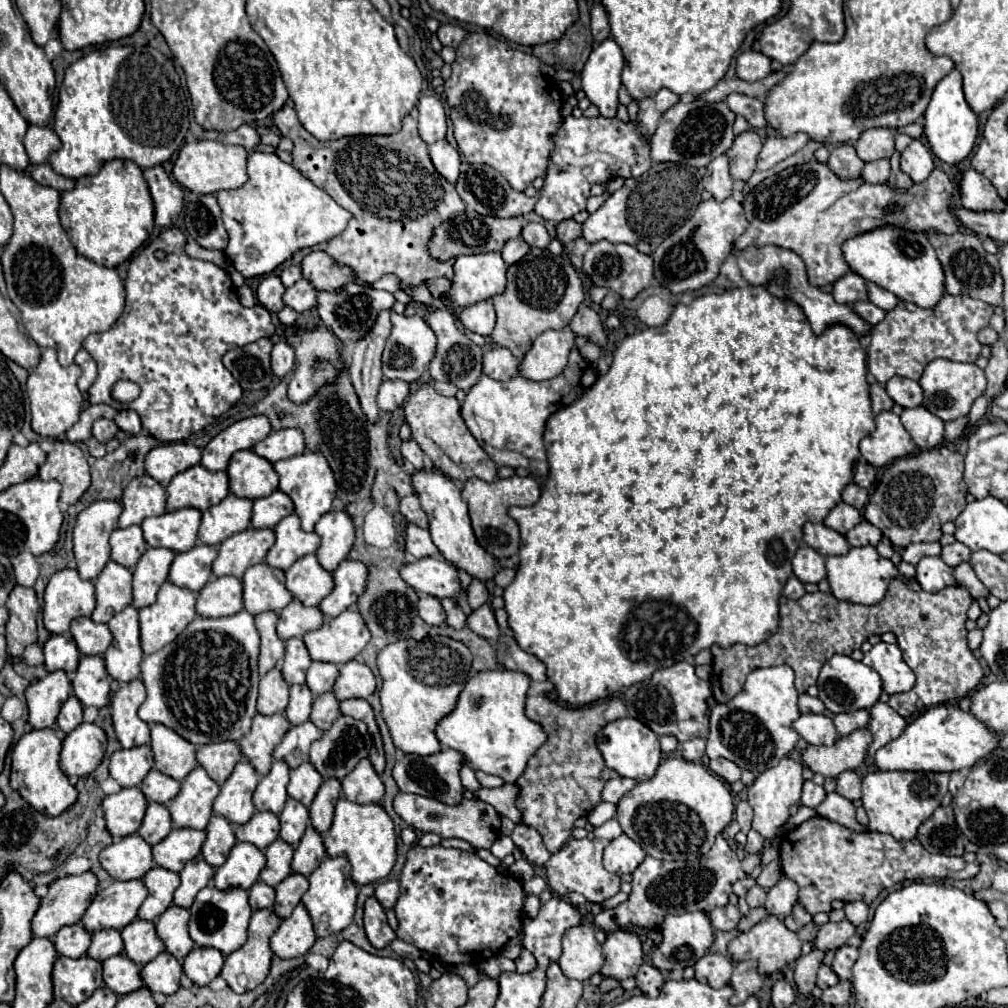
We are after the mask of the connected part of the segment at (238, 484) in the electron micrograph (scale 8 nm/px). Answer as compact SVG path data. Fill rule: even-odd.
M239 450L231 456L227 466L229 490L239 498L265 498L279 486L279 476L273 464L253 454L253 450Z

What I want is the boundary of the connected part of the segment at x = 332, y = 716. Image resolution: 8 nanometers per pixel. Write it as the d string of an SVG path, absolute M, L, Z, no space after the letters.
M327 692L327 694L321 694L313 700L313 708L311 708L311 716L309 720L321 728L323 732L329 730L329 726L339 718L339 702L335 700L333 692Z

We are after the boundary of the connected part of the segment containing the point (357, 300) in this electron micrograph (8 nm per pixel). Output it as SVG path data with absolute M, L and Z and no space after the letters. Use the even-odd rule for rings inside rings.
M345 284L341 290L335 292L319 292L317 294L317 312L319 318L323 320L323 324L339 338L339 340L359 340L361 336L365 336L377 314L381 310L389 310L395 304L393 294L385 292L385 290L373 290L373 288L365 288L365 286L357 286L357 284Z

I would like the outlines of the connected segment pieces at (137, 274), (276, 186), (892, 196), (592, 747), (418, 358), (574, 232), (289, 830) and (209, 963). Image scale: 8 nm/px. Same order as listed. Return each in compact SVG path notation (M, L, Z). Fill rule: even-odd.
M167 228L153 238L129 264L125 278L125 310L119 320L111 330L91 334L83 342L83 348L97 362L99 370L95 384L89 388L89 404L109 404L115 410L135 410L143 428L157 438L157 442L181 442L227 412L243 392L231 372L223 366L223 354L257 342L259 338L269 338L275 332L267 308L261 304L255 304L253 308L241 306L229 274L211 262L189 258L183 252L183 246L185 234L179 228ZM159 248L167 252L167 260L155 258L155 250ZM117 380L137 382L141 386L139 398L129 404L113 400L111 388Z
M251 154L247 160L247 172L249 180L239 190L217 192L223 224L229 234L225 254L243 278L271 274L297 250L327 242L345 230L351 214L325 190L317 188L299 170L285 164L275 154Z
M813 160L765 178L745 196L743 210L749 228L741 234L741 238L737 238L733 248L741 252L749 246L773 244L793 250L807 266L809 284L825 286L833 284L849 270L843 260L841 244L861 232L883 224L895 224L913 232L957 232L959 222L951 212L951 194L953 184L939 168L935 168L925 182L915 184L911 190L889 190L885 184L873 186L863 178L839 180L827 164Z
M539 694L527 698L525 716L541 724L547 740L539 746L535 756L527 762L525 772L515 782L519 788L515 806L521 812L521 824L535 828L547 850L555 854L571 838L575 820L579 816L587 816L603 802L601 790L605 780L601 778L601 770L605 768L605 760L595 744L597 730L601 730L607 722L627 716L627 708L619 698L607 698L585 708L567 708L551 696Z
M393 314L391 322L393 330L383 350L383 376L387 380L403 380L403 382L419 380L435 354L435 334L427 326L427 322L417 314L409 318L403 314Z
M563 220L557 224L557 240L561 240L561 244L569 244L573 240L577 240L581 236L581 224L577 224L575 220Z
M287 800L285 802L285 808L283 812L279 814L279 820L281 820L281 828L279 828L279 836L291 844L291 846L297 846L307 824L309 824L309 810L297 802L297 800Z
M193 948L183 960L183 972L197 986L207 986L223 968L223 954L213 948Z

